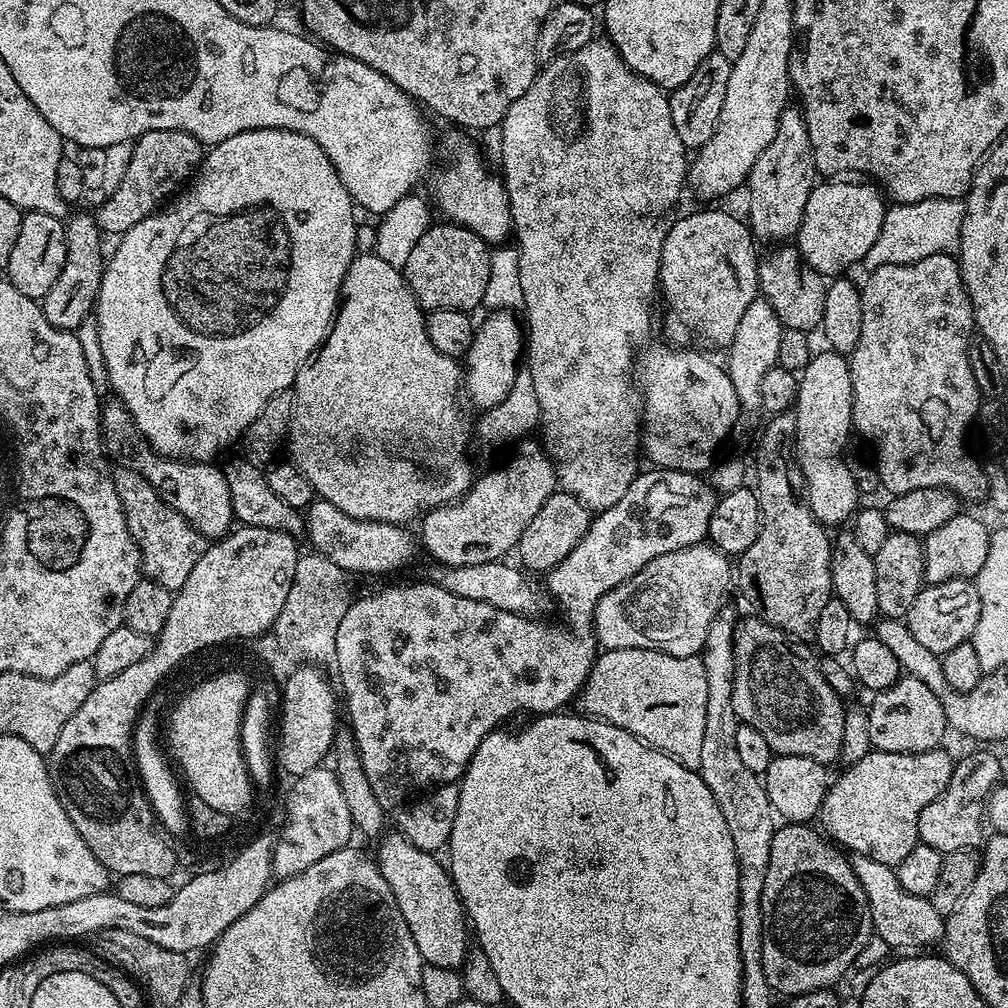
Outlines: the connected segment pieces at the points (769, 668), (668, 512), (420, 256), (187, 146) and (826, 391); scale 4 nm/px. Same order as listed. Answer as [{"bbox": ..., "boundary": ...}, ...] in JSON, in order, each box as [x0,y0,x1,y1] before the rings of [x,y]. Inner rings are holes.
[{"bbox":[732,618,845,766],"boundary":[[[751,618],[752,620],[740,620],[736,629],[735,654],[736,665],[734,666],[734,682],[732,683],[732,705],[736,711],[736,716],[740,719],[741,724],[749,724],[754,726],[762,734],[762,738],[766,738],[766,742],[770,742],[773,753],[777,756],[801,756],[802,758],[810,758],[814,762],[825,766],[831,765],[831,760],[836,760],[840,756],[840,751],[844,748],[844,704],[845,701],[839,694],[832,689],[828,677],[824,675],[821,665],[816,664],[816,660],[812,657],[813,649],[807,648],[807,643],[797,642],[793,637],[788,636],[782,630],[778,630],[774,626],[765,624],[759,618]]]},{"bbox":[547,468,718,632],"boundary":[[[665,468],[652,471],[656,472],[641,471],[635,476],[630,482],[626,494],[622,494],[622,498],[618,502],[614,502],[614,506],[610,506],[605,512],[599,513],[589,523],[586,534],[577,542],[574,550],[570,550],[570,554],[566,554],[566,558],[562,558],[562,562],[558,562],[552,568],[547,569],[549,590],[558,599],[568,600],[569,606],[572,607],[572,620],[580,632],[589,631],[590,628],[588,592],[606,592],[609,588],[619,584],[622,579],[622,573],[619,572],[620,560],[624,563],[623,575],[630,577],[638,570],[646,567],[654,558],[694,546],[701,543],[708,535],[710,514],[714,514],[714,506],[718,499],[716,489],[710,485],[707,479],[699,480],[692,473],[695,471],[692,470]]]},{"bbox":[402,223,492,313],"boundary":[[[433,223],[414,242],[410,254],[404,259],[402,271],[404,283],[414,294],[421,308],[431,310],[458,310],[471,313],[484,303],[486,282],[490,282],[492,258],[489,245],[478,234],[461,224]]]},{"bbox":[95,130,205,233],"boundary":[[[170,130],[144,133],[135,141],[130,166],[126,166],[122,182],[111,193],[112,204],[102,205],[100,213],[95,213],[96,223],[105,233],[128,232],[141,218],[157,211],[195,173],[205,155],[205,145],[188,132]]]},{"bbox":[794,351,858,526],"boundary":[[[817,351],[812,361],[799,373],[796,385],[794,417],[794,464],[804,475],[802,492],[813,520],[825,526],[840,524],[857,511],[858,485],[848,469],[846,449],[853,435],[852,369],[841,353]],[[805,492],[805,493],[804,493]],[[808,495],[808,496],[807,496]]]}]

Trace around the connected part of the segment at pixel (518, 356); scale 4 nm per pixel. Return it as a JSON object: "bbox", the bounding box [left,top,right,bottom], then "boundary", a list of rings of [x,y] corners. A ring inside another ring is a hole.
{"bbox":[462,310,526,410],"boundary":[[[492,310],[484,321],[475,325],[470,336],[466,367],[462,372],[462,388],[472,399],[476,410],[493,408],[510,394],[510,386],[514,386],[514,378],[522,371],[522,357],[526,352],[526,332],[508,310]]]}

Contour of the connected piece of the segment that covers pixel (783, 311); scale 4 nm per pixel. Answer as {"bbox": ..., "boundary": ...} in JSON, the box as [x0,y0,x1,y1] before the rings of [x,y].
{"bbox":[759,246,826,333],"boundary":[[[780,246],[777,252],[759,261],[762,296],[770,302],[784,328],[811,333],[819,329],[822,310],[826,310],[826,280],[820,273],[801,263],[799,251],[792,246]]]}

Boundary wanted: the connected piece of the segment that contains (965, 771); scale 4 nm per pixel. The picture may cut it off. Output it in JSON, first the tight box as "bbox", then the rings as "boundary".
{"bbox":[918,752,1000,854],"boundary":[[[992,752],[982,753],[980,764],[972,756],[957,759],[946,790],[942,790],[942,794],[938,794],[938,798],[934,798],[918,818],[919,843],[934,846],[934,850],[945,854],[975,849],[975,844],[981,843],[986,832],[986,794],[997,787],[999,776],[1000,760]]]}

